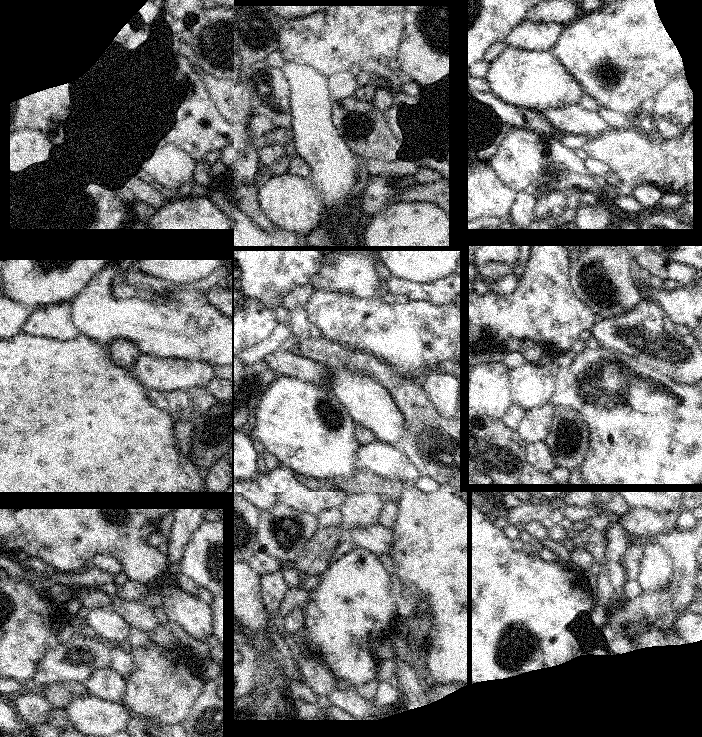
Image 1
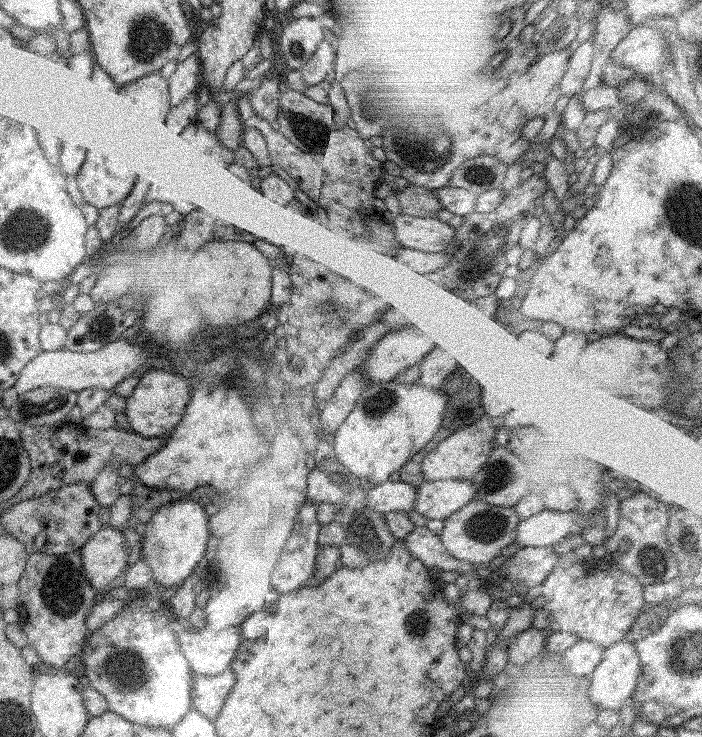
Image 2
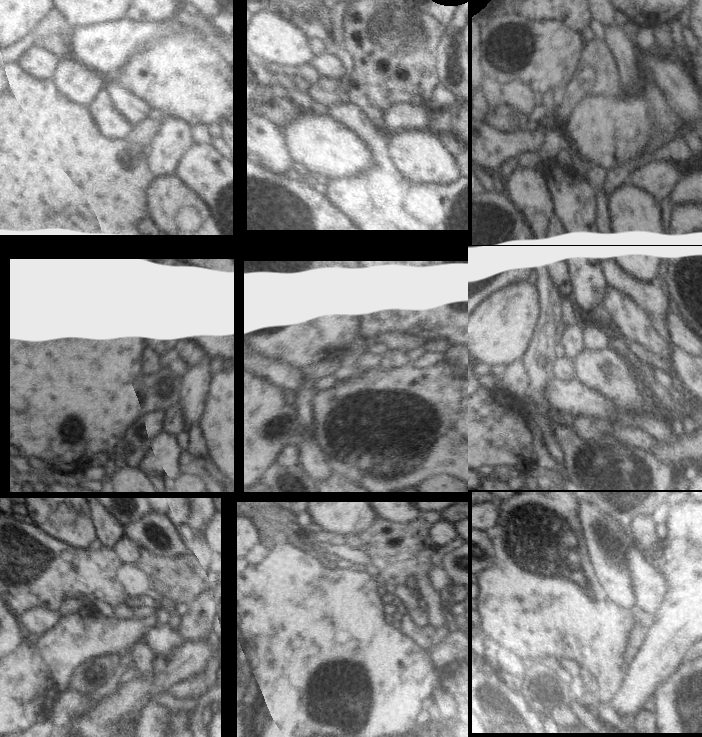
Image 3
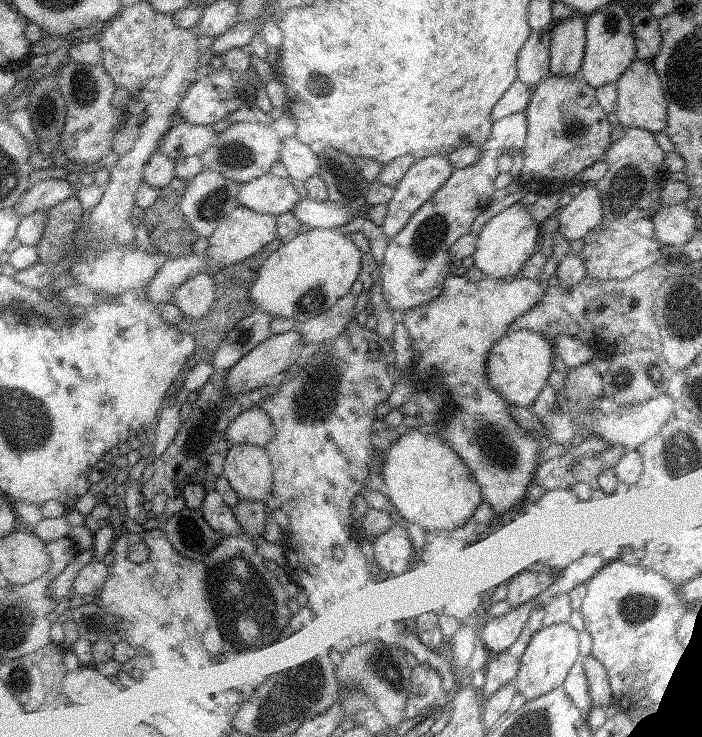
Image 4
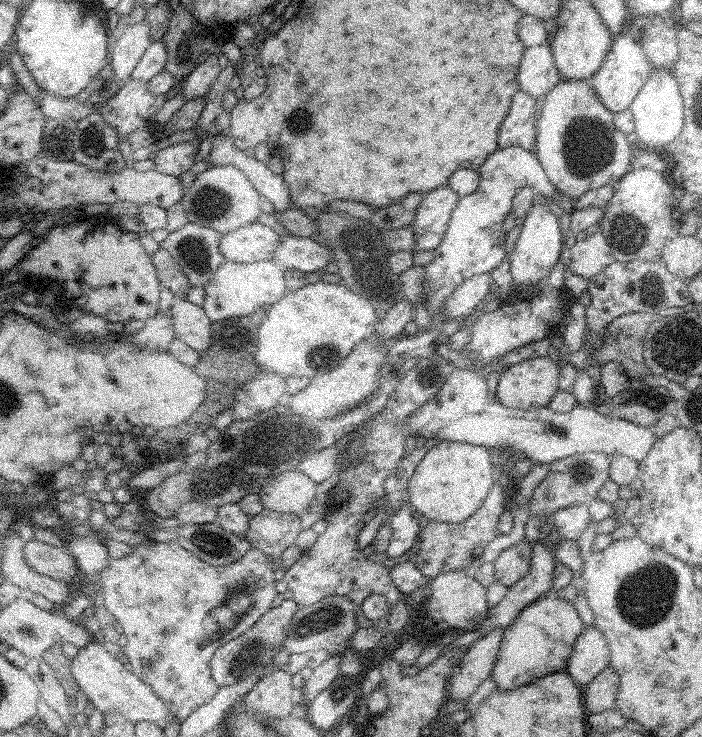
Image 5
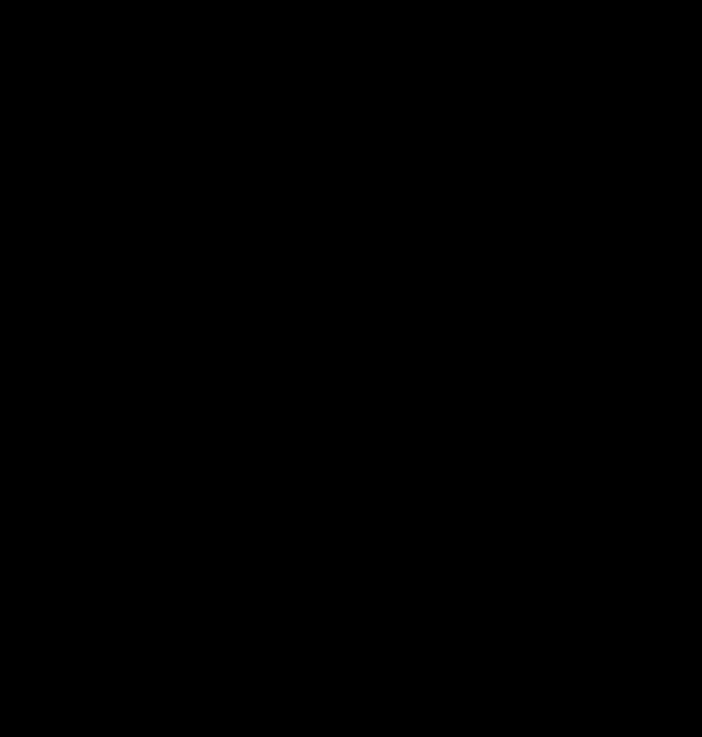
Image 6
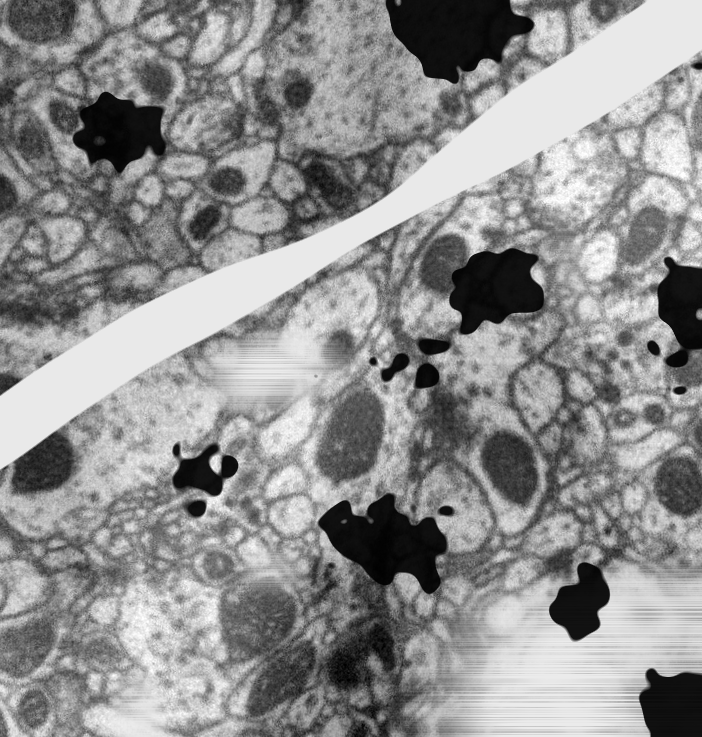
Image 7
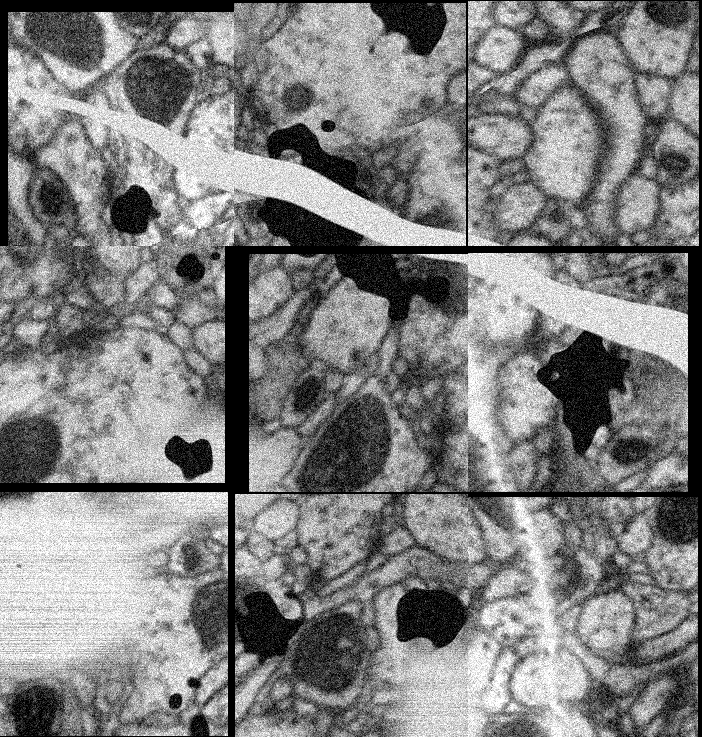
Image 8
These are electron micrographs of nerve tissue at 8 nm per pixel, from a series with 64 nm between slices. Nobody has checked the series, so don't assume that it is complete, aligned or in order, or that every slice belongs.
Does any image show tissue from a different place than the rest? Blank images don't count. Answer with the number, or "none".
none

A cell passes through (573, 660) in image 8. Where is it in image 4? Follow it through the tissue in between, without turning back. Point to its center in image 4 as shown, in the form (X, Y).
(601, 689)

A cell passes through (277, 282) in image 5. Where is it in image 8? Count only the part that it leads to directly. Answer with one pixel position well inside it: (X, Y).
(263, 295)

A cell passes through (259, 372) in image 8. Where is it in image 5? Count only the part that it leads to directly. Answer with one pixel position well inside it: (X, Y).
(190, 324)

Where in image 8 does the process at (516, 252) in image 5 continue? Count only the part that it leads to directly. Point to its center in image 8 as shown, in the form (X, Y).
(507, 299)

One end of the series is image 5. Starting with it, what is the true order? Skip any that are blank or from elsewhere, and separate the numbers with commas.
5, 1, 2, 4, 7, 3, 8

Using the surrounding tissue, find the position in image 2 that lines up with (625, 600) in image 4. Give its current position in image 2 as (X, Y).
(42, 238)

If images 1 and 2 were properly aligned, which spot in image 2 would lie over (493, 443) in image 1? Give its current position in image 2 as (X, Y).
(480, 236)

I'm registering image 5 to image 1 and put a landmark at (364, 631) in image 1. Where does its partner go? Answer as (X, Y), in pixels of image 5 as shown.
(83, 272)

